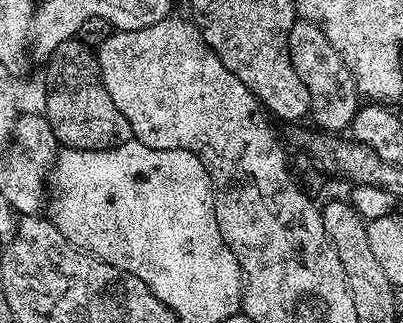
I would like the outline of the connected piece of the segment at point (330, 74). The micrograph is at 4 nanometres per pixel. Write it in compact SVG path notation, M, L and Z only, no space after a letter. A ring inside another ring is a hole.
M297 19L296 25L288 35L288 61L294 66L298 78L310 90L310 120L317 129L328 134L340 134L351 129L352 119L356 117L358 93L356 79L347 66L347 62L330 46L330 38L320 29L319 24L312 20ZM357 100L357 101L356 101Z

